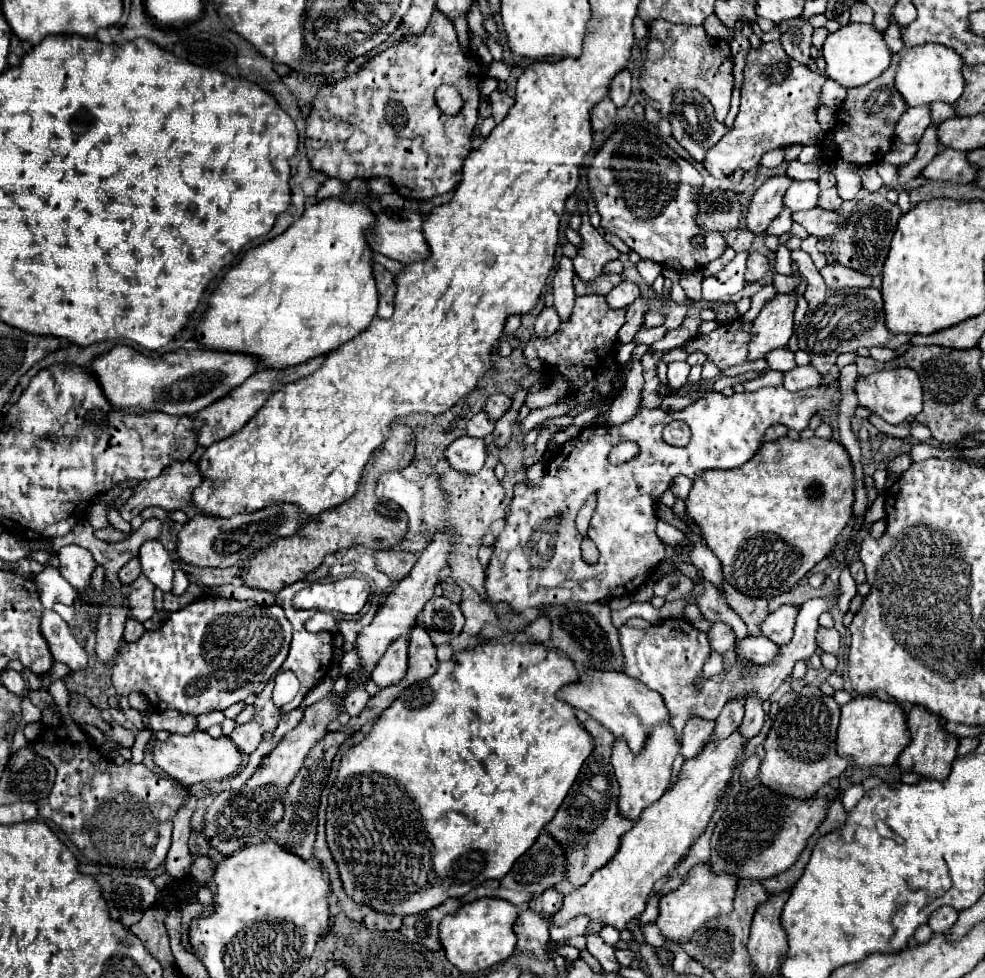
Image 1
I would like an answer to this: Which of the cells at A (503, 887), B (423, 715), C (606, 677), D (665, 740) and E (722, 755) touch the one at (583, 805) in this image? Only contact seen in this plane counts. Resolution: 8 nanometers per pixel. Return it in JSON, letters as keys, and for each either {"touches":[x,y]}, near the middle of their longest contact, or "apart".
{"A":{"touches":[563,850]},"B":{"touches":[577,775]},"C":{"touches":[604,726]},"D":{"touches":[617,785]},"E":{"touches":[609,859]}}

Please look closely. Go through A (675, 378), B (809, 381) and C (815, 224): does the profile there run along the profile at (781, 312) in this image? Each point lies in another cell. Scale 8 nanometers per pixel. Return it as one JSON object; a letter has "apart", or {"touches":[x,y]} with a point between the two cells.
{"A":"apart","B":"apart","C":"apart"}

